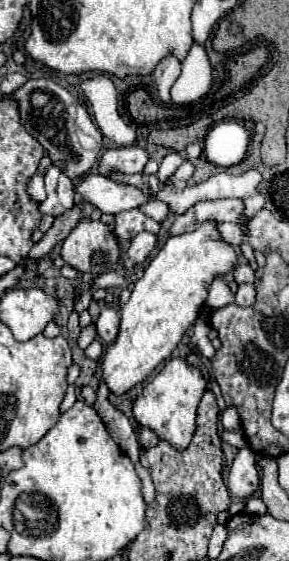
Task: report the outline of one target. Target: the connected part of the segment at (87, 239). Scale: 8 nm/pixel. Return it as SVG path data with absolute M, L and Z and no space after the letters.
M82 218L62 244L62 258L82 274L100 276L118 262L118 256L118 240L112 230L88 218Z

